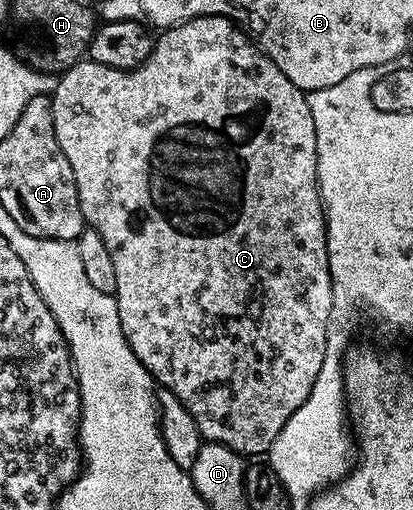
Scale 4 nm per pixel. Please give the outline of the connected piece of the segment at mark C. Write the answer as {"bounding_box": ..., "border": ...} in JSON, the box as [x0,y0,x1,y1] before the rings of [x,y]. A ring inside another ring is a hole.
{"bounding_box":[52,16,332,455],"border":[[[202,16],[191,18],[177,26],[169,26],[164,34],[155,39],[152,51],[141,66],[132,70],[110,68],[106,64],[98,64],[91,60],[81,60],[73,64],[68,70],[59,75],[56,88],[52,91],[52,115],[54,116],[54,136],[58,136],[58,148],[70,160],[70,168],[74,168],[74,184],[78,188],[78,204],[82,204],[82,216],[91,229],[102,236],[106,249],[110,252],[110,260],[114,263],[114,280],[116,281],[115,299],[118,304],[118,320],[122,320],[122,332],[138,360],[153,376],[157,387],[174,392],[174,396],[186,408],[190,416],[194,416],[194,424],[198,424],[198,432],[204,442],[217,442],[231,448],[235,454],[267,455],[272,449],[278,432],[282,432],[282,424],[294,416],[294,412],[302,406],[302,400],[310,396],[310,388],[314,388],[314,380],[318,380],[318,372],[322,368],[322,360],[326,360],[326,340],[328,326],[332,323],[332,277],[330,276],[330,260],[326,252],[326,220],[324,219],[324,205],[320,199],[320,185],[316,179],[316,137],[314,136],[314,116],[310,116],[308,94],[300,90],[290,80],[286,80],[282,68],[274,64],[262,53],[259,46],[232,21],[222,16]]]}

